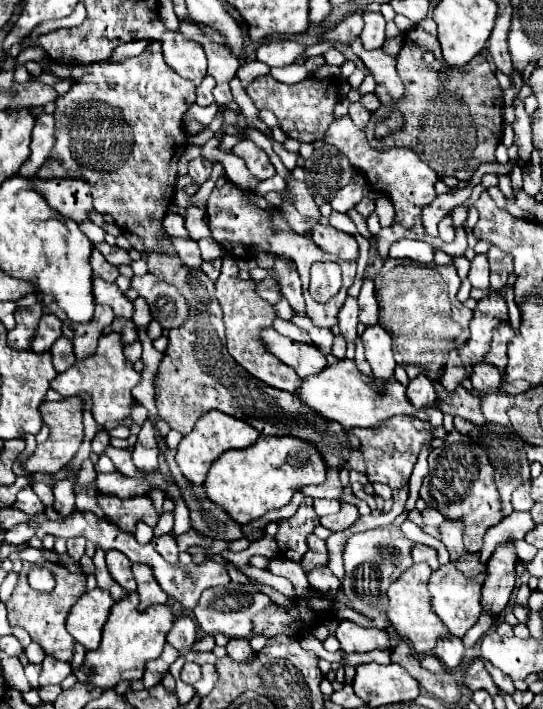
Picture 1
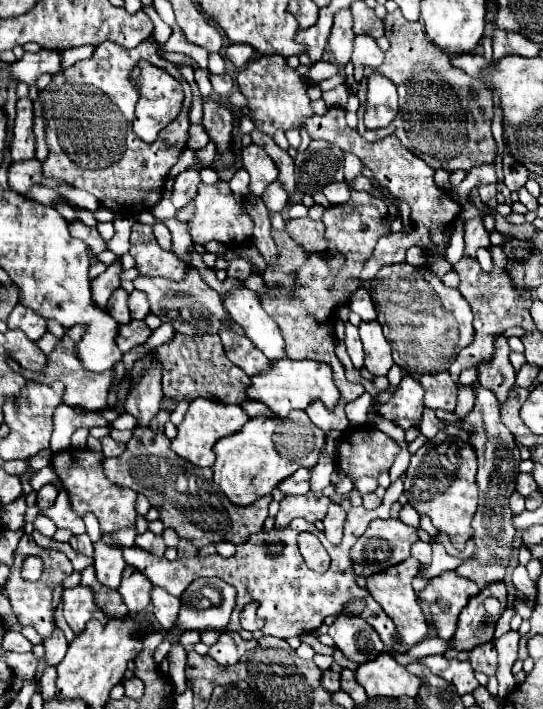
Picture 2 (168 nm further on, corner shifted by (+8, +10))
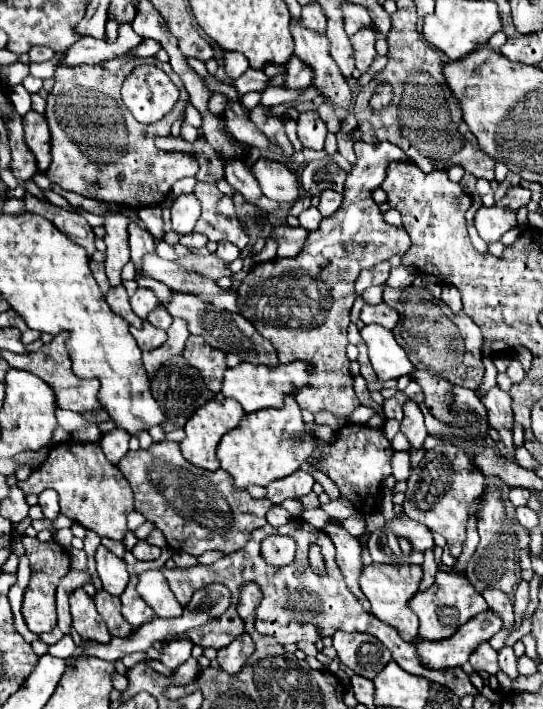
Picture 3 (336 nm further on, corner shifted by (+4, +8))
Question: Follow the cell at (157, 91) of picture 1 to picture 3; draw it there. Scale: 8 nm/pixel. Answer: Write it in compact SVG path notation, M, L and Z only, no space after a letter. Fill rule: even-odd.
M126 52L94 66L74 66L72 70L56 68L54 88L50 90L46 102L44 116L52 136L52 164L46 170L46 176L52 184L62 186L64 190L112 202L120 208L140 210L144 206L162 204L176 180L198 172L194 154L164 152L154 146L155 137L171 134L171 126L185 113L189 103L189 95L180 77L172 70L170 63L162 63L156 56L138 58ZM142 64L162 68L180 92L180 100L172 112L154 124L138 122L120 96L120 86L128 70Z

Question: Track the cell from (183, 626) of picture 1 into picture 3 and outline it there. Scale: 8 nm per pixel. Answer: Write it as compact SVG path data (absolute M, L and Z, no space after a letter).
M148 570L140 574L140 582L136 590L148 602L148 606L156 612L156 616L176 618L182 614L180 602L176 602L172 590L168 588L166 578L158 570Z

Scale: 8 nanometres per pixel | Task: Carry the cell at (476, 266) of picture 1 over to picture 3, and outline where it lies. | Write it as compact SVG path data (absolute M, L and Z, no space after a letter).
M492 206L492 208L480 208L476 212L474 226L476 226L476 230L478 230L482 240L486 240L488 244L494 244L494 242L500 240L500 236L506 230L518 226L518 222L516 222L514 212L508 212L504 208Z

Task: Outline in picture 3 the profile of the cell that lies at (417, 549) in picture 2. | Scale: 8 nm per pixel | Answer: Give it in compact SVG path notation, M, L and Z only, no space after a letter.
M426 550L426 552L424 552L422 570L424 570L424 576L422 576L422 582L420 582L420 590L426 590L428 586L432 586L434 576L436 576L436 572L438 572L438 566L436 566L436 560L434 560L432 550Z

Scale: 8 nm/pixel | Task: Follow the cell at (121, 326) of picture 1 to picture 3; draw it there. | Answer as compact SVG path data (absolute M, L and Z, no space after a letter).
M144 320L142 328L137 329L130 326L129 331L134 336L134 340L136 340L136 344L142 352L158 348L166 340L166 332L154 328L147 320Z

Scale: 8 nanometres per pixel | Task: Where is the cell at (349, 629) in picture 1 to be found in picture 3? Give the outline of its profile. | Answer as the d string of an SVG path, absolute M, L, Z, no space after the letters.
M336 630L334 648L340 662L370 680L392 660L390 650L378 638L364 632Z

